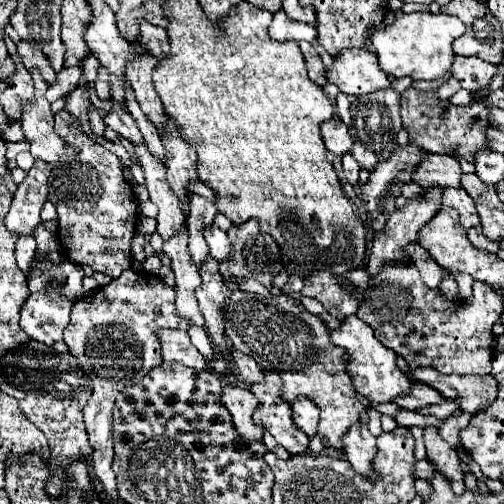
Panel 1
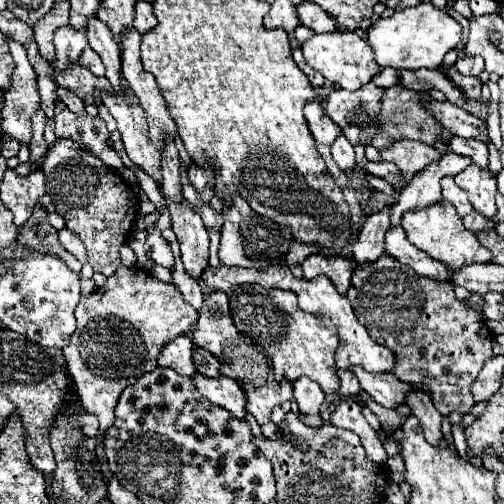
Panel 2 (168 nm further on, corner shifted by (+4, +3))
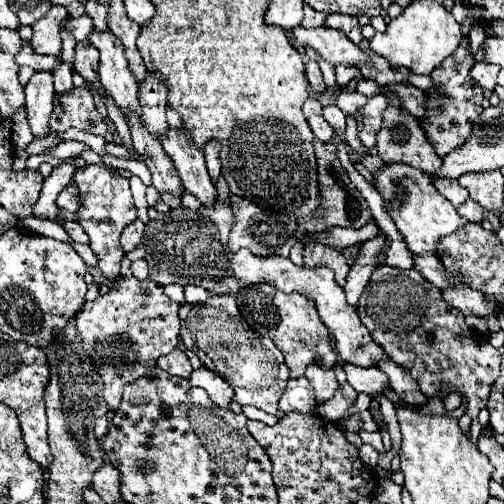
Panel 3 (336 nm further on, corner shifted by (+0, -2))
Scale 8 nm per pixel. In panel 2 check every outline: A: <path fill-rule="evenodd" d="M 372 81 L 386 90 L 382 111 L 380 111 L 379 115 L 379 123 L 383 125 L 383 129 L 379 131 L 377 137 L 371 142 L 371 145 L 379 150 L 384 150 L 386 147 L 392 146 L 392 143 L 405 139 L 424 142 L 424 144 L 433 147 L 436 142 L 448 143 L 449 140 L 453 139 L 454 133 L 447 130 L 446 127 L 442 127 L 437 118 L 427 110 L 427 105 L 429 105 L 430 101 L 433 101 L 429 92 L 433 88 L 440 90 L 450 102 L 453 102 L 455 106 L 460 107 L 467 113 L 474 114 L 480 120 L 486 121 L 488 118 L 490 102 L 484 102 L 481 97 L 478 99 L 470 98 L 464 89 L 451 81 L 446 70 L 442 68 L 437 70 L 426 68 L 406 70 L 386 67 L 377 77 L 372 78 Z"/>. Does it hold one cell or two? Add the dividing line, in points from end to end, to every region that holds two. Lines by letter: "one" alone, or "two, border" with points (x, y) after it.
A: two, border (385, 88), (390, 85), (400, 84), (407, 88), (428, 91)

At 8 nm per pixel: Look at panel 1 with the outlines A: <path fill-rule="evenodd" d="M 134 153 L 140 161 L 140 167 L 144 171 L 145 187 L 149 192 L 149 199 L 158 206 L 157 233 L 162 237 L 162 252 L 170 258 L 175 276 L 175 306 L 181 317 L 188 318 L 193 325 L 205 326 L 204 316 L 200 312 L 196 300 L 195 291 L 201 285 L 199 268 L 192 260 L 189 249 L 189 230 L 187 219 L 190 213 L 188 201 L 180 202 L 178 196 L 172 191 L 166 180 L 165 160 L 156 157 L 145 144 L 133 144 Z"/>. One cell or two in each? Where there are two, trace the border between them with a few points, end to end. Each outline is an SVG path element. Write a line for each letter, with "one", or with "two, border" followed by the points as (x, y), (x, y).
A: two, border (181, 202), (182, 224), (175, 234), (163, 241)

